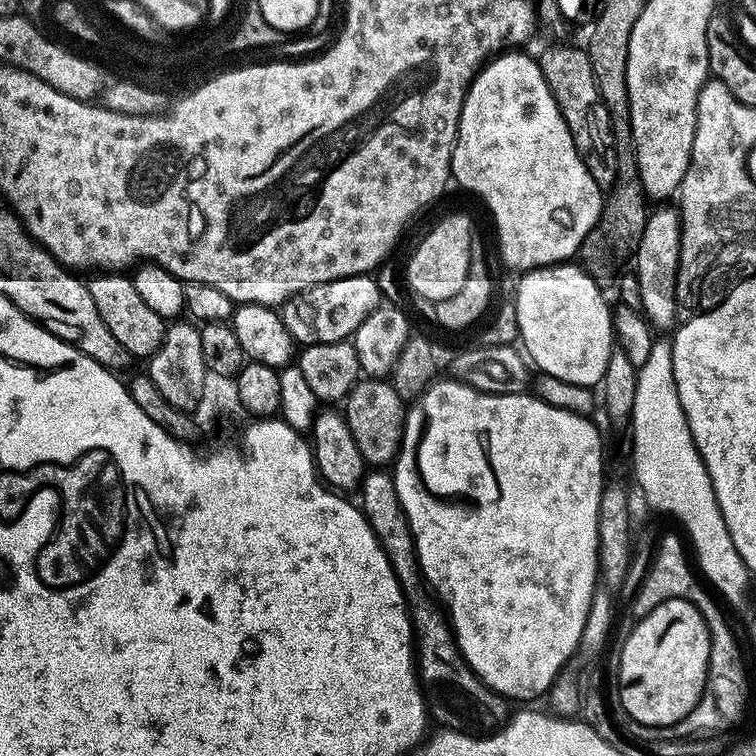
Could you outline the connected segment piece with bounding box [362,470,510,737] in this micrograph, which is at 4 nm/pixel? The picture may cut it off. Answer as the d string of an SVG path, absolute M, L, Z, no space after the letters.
M372 470L365 475L362 481L362 511L404 591L408 615L412 617L414 667L427 711L431 719L433 716L440 723L437 725L454 732L467 732L469 736L478 737L498 732L510 719L509 701L476 675L461 652L445 609L443 612L436 605L435 598L431 596L433 593L422 575L420 561L416 556L416 539L412 537L406 510L398 498L396 481L384 472L387 471Z

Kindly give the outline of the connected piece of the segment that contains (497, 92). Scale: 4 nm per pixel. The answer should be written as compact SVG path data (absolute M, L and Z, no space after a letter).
M510 50L497 55L472 80L458 122L450 176L466 191L481 196L492 211L501 258L512 268L531 270L571 261L579 253L580 244L600 223L602 190L582 162L539 63L522 53Z

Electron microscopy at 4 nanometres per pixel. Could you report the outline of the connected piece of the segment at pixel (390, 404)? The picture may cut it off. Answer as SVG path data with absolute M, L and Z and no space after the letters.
M364 378L352 388L343 408L348 429L350 434L354 434L354 442L358 442L358 450L362 454L365 465L391 465L400 454L400 446L404 443L406 431L404 425L406 402L398 398L398 390L394 390L394 386L387 379Z

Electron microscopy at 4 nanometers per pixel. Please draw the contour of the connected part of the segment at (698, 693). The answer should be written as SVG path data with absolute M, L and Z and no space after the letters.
M667 600L662 602L662 606L654 606L654 610L650 610L650 614L639 617L635 621L636 625L632 628L632 633L624 640L624 645L620 648L620 679L618 685L620 688L620 706L625 708L625 714L630 720L636 720L638 723L644 724L646 727L658 727L666 730L672 724L678 723L682 718L686 718L691 711L703 701L708 683L708 659L710 658L711 638L708 633L706 622L702 618L702 614L688 600Z

